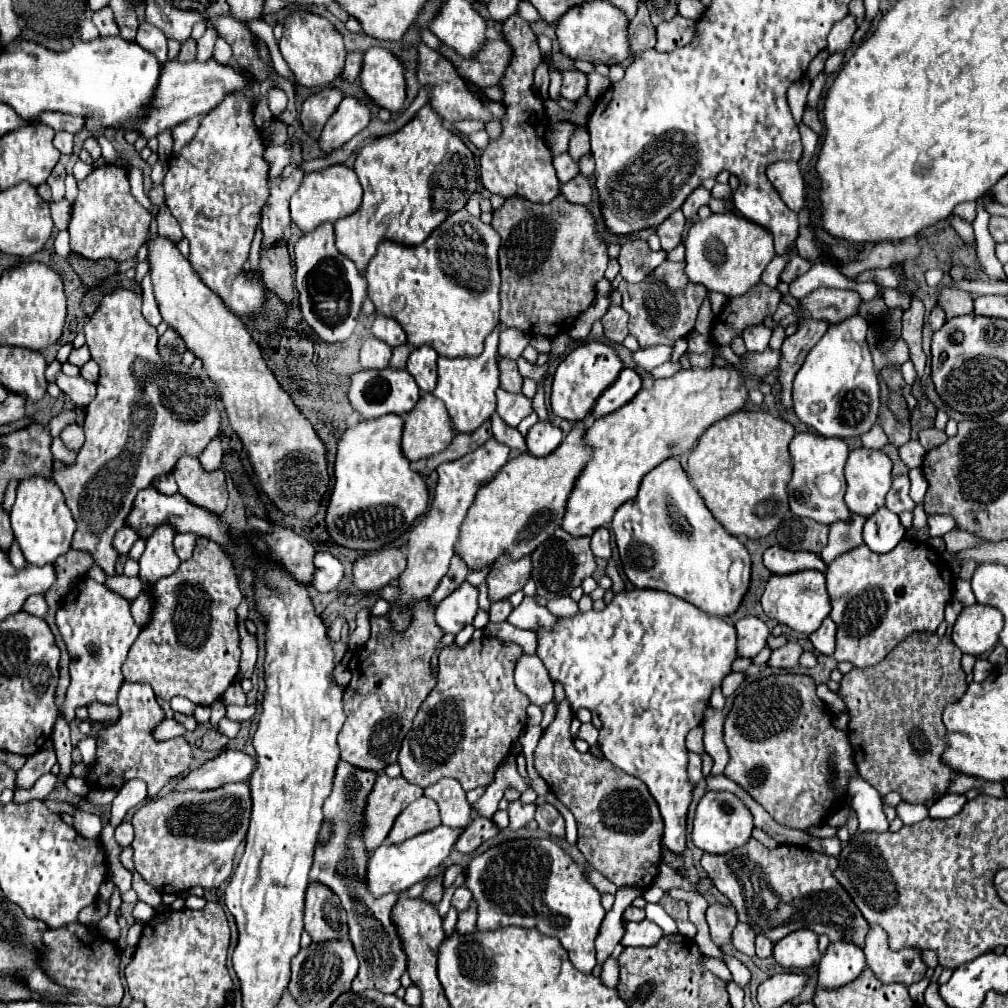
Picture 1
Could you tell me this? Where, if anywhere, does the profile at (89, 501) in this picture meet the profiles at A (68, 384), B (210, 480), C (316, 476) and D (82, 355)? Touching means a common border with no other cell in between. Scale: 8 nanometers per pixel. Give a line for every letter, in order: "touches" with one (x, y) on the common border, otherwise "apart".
A: touches (93, 398)
B: touches (180, 457)
C: touches (211, 381)
D: touches (89, 350)

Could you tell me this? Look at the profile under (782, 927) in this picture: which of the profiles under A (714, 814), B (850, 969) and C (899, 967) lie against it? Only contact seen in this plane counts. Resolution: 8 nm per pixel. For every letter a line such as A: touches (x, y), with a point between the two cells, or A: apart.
A: touches (730, 851)
B: touches (848, 942)
C: touches (865, 937)

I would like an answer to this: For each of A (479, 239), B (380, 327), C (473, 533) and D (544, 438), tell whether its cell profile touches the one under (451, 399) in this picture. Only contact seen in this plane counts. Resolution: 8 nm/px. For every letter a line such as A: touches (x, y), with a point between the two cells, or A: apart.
A: touches (471, 355)
B: apart
C: apart
D: apart

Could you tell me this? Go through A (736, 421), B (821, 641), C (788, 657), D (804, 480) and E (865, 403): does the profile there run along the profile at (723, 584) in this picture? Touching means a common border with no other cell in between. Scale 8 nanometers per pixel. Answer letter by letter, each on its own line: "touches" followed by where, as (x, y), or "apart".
A: touches (707, 506)
B: apart
C: apart
D: apart
E: apart

